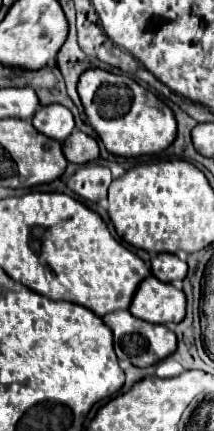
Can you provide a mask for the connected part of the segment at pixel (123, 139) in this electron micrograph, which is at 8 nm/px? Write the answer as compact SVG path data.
M87 69L77 83L77 93L85 107L91 127L97 131L105 149L121 157L137 157L163 151L175 139L173 111L154 93L139 87L127 75L115 75L105 69Z

